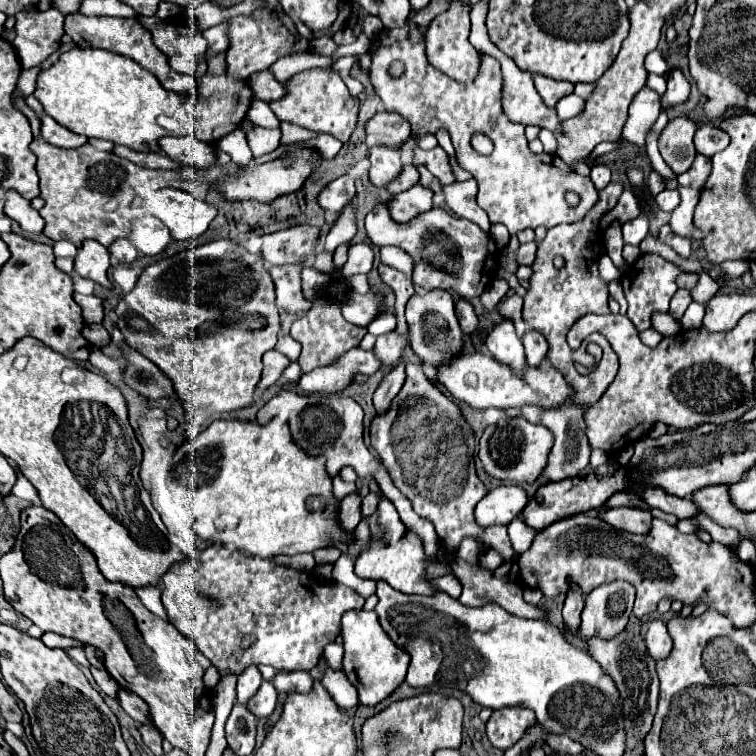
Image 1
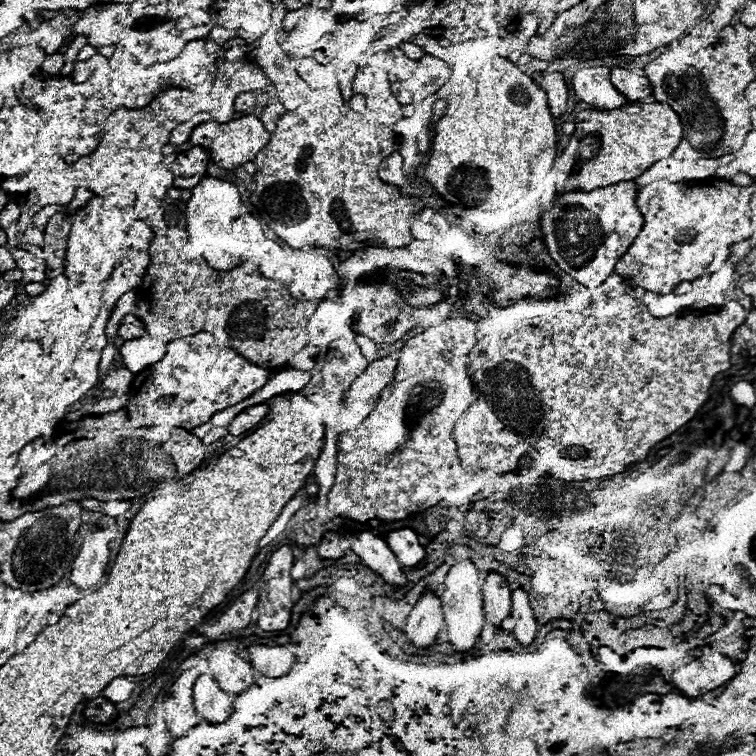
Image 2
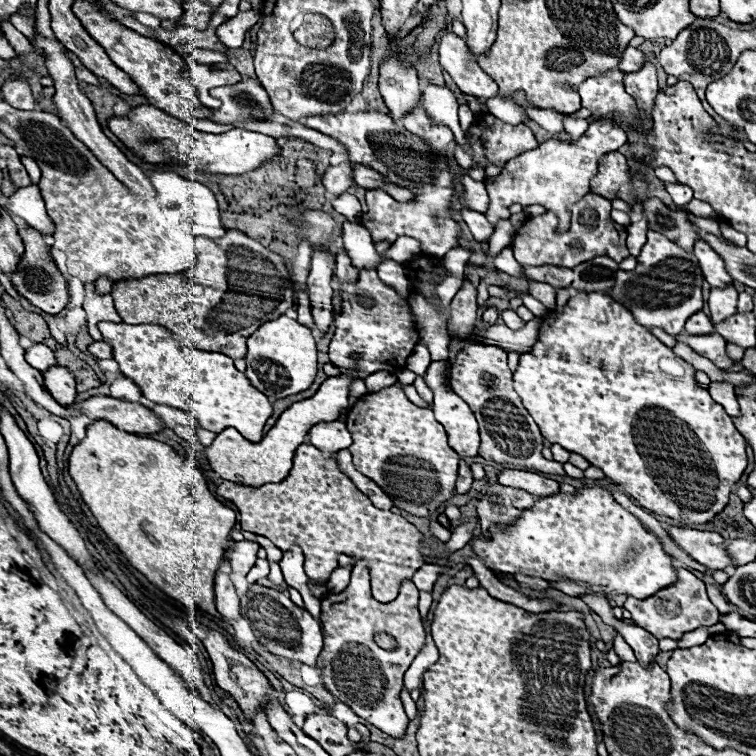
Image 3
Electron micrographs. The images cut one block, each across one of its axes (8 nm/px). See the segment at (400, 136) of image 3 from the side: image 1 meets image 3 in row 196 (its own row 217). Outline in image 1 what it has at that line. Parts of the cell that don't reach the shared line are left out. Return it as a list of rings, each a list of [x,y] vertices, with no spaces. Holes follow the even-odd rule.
[[[376,204],[366,216],[366,232],[376,246],[398,246],[414,258],[414,284],[422,290],[448,290],[458,292],[462,298],[470,300],[480,296],[488,284],[494,280],[496,264],[500,260],[500,250],[490,234],[482,232],[470,220],[454,218],[442,208],[432,208],[412,218],[410,222],[394,222],[386,204]]]

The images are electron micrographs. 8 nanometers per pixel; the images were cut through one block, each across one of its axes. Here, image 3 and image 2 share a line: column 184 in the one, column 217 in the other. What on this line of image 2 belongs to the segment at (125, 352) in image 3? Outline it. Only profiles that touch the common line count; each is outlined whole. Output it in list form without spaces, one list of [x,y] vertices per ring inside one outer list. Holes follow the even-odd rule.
[[[208,332],[174,340],[166,346],[166,356],[160,362],[134,374],[126,406],[130,426],[166,426],[192,432],[192,428],[206,422],[214,412],[250,398],[268,382],[270,374],[268,368],[252,364],[234,348],[218,346]]]

